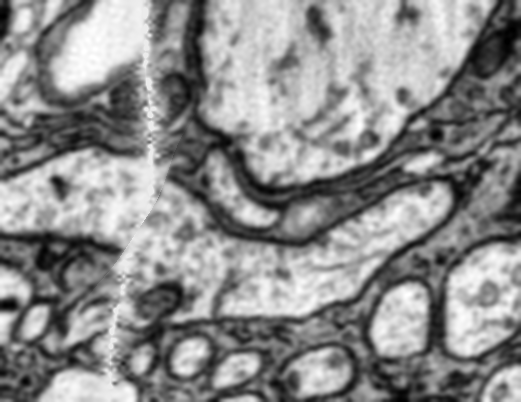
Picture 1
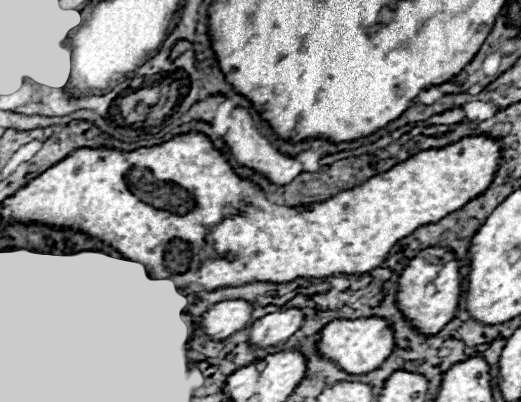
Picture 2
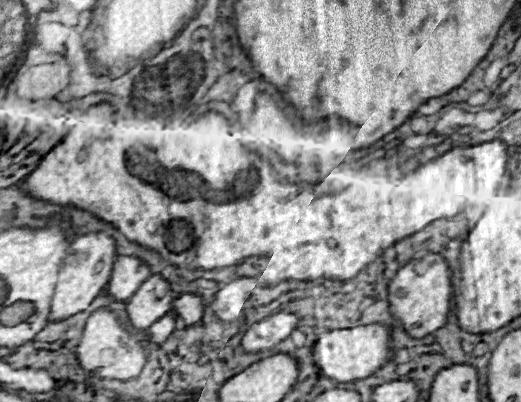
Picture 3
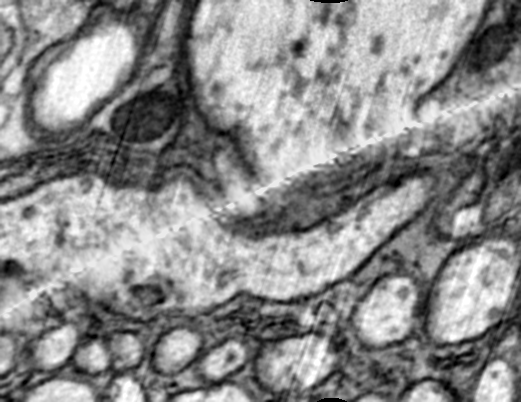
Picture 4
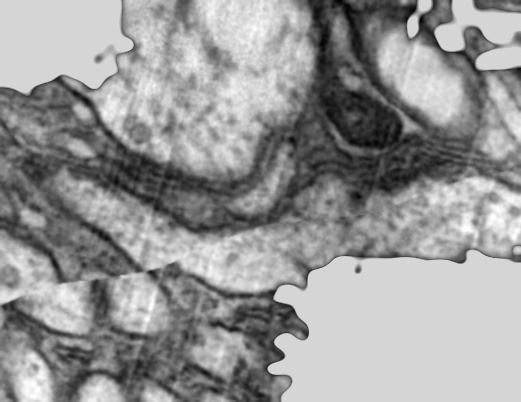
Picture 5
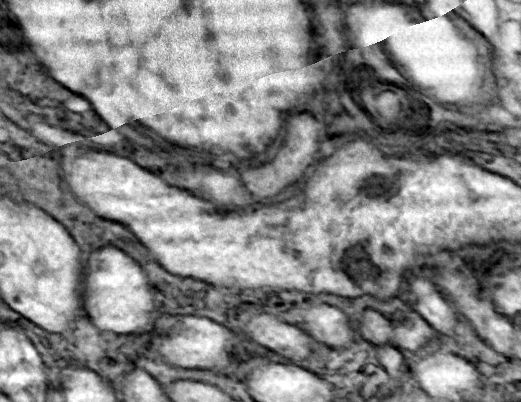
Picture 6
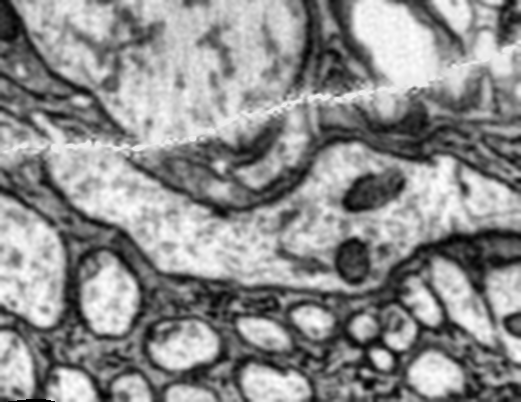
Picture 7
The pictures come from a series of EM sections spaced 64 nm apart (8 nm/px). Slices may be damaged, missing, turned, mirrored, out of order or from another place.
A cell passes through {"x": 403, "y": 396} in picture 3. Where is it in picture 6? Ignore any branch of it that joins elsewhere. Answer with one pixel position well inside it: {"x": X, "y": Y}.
{"x": 142, "y": 395}

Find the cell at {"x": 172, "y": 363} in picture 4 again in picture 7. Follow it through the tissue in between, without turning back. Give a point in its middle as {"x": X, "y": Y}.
{"x": 317, "y": 323}

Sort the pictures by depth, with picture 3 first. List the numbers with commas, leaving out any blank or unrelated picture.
3, 2, 7, 6, 1, 5, 4

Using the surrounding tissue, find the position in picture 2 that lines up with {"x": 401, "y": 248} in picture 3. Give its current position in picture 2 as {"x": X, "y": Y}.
{"x": 418, "y": 236}

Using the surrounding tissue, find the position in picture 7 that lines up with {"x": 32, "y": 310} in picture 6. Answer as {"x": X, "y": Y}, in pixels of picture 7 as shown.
{"x": 29, "y": 314}

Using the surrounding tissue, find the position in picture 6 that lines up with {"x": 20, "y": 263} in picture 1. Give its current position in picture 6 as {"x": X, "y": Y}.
{"x": 520, "y": 279}

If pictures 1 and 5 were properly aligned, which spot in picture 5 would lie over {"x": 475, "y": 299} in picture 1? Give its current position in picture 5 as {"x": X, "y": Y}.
{"x": 23, "y": 282}

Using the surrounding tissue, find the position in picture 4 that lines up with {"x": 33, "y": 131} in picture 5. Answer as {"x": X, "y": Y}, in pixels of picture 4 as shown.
{"x": 465, "y": 128}

